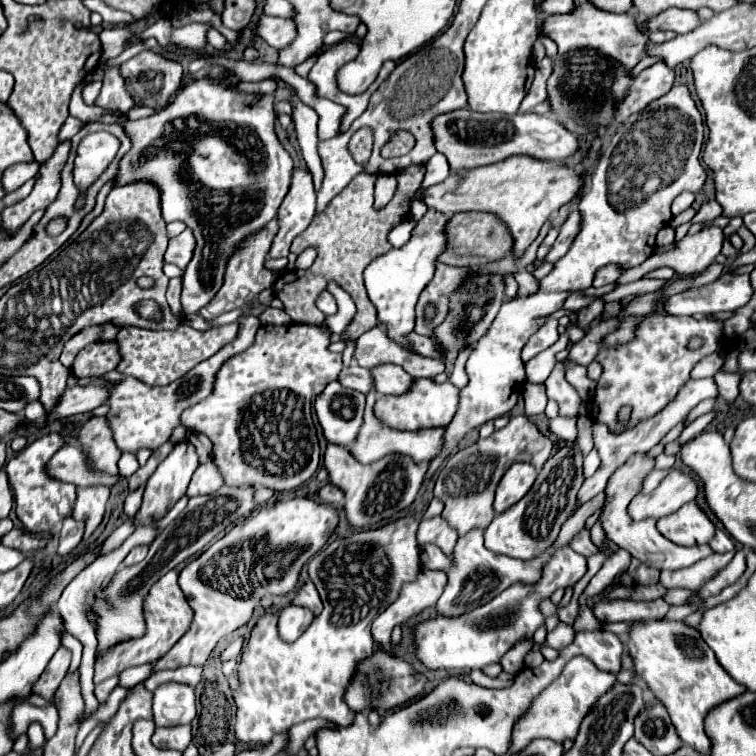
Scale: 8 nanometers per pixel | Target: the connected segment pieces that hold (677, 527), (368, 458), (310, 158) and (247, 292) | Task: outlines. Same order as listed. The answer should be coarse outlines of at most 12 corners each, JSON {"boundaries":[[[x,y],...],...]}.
{"boundaries":[[[688,502],[660,518],[662,536],[680,546],[708,544],[716,530]],[[376,390],[352,454],[370,464],[388,452],[430,464],[444,448],[446,426],[402,432],[374,420]],[[292,92],[292,120],[314,186],[322,184],[316,152],[318,114]],[[278,222],[234,248],[224,284],[198,312],[212,320],[250,304],[277,277],[264,268]]]}

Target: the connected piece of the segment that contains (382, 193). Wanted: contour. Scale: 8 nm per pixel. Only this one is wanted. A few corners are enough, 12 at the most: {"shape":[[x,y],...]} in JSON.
{"shape":[[379,174],[374,208],[384,208],[397,188],[394,174]]}

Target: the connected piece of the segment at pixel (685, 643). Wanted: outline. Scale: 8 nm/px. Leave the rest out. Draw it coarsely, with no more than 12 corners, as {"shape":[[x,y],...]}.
{"shape":[[684,620],[632,622],[634,674],[708,754],[704,716],[742,688]]}

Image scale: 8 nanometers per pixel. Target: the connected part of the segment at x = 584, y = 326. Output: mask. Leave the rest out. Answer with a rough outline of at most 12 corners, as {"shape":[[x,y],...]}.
{"shape":[[592,300],[578,310],[576,328],[586,332],[602,314],[604,300]]}

